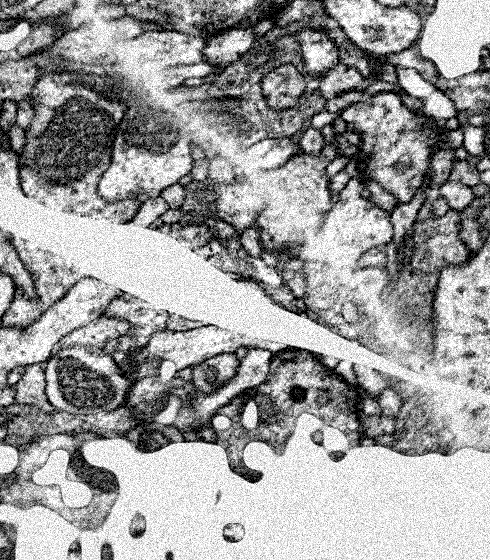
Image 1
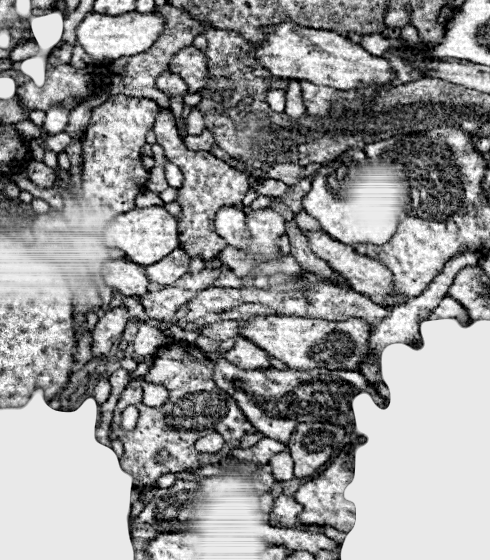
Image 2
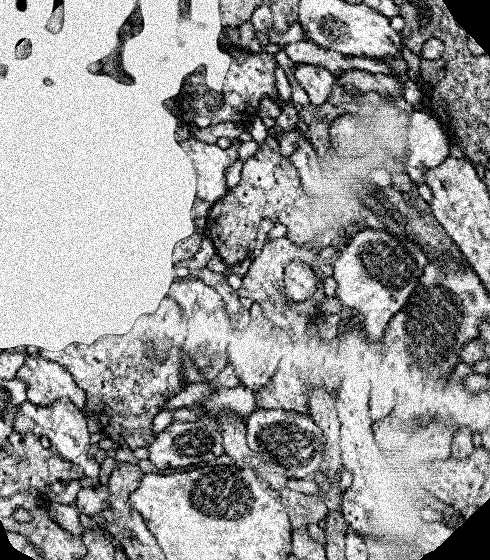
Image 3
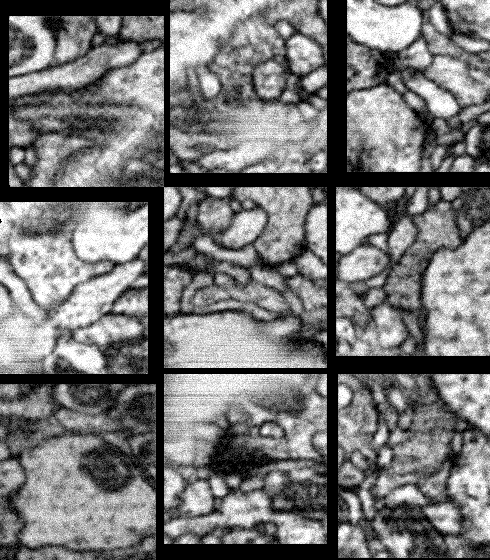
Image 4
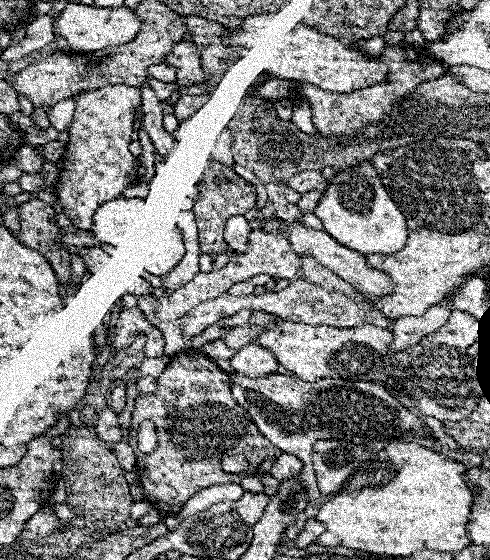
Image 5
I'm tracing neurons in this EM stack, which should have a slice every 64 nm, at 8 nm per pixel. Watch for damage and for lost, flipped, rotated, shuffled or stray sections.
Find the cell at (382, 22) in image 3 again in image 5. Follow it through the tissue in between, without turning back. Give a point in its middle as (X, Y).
(85, 29)

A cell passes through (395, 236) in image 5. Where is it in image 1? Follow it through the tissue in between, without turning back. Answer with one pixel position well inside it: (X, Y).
(151, 155)

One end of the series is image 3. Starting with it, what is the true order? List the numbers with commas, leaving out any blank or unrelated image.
3, 1, 4, 2, 5

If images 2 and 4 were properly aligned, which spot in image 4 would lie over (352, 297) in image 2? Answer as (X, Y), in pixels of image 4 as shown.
(116, 316)

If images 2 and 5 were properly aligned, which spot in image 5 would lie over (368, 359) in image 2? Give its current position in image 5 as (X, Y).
(381, 368)

